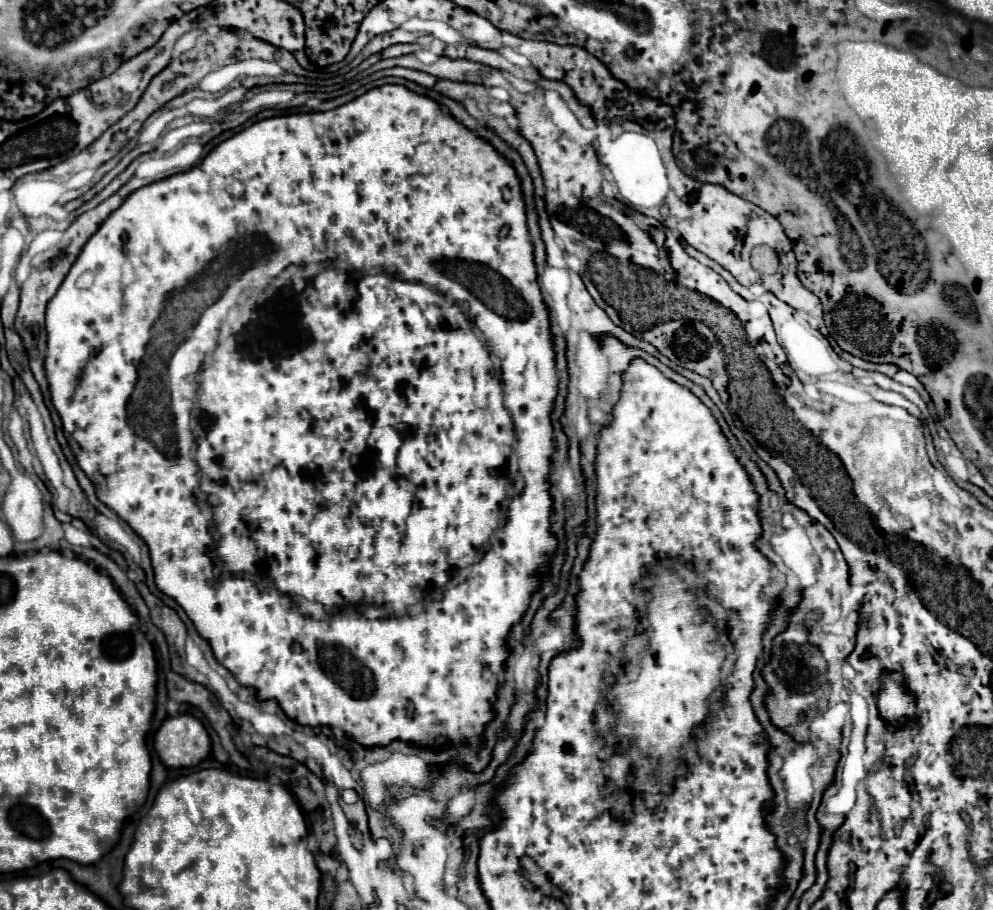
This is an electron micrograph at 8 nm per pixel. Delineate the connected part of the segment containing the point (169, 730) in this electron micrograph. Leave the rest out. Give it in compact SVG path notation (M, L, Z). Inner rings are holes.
M192 715L168 717L154 737L154 749L166 767L196 767L210 753L208 733Z

